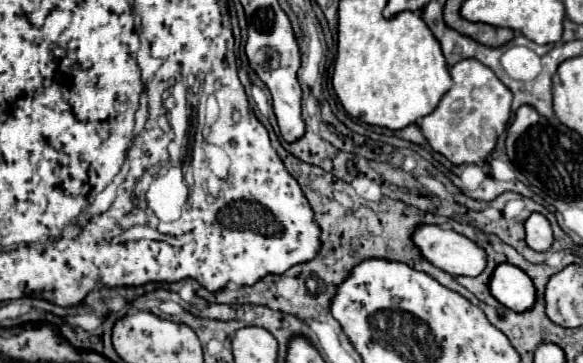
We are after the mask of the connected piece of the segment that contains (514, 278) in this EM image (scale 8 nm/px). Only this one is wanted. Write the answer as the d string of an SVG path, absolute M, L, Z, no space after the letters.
M501 263L495 269L489 289L499 303L517 313L529 311L537 301L537 291L531 277L523 269L509 263Z

